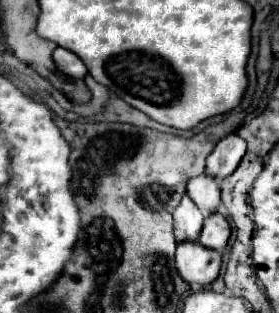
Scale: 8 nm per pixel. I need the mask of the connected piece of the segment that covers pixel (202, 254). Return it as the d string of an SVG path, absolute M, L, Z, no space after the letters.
M199 242L177 246L177 272L191 286L207 286L219 276L221 252L207 250Z

